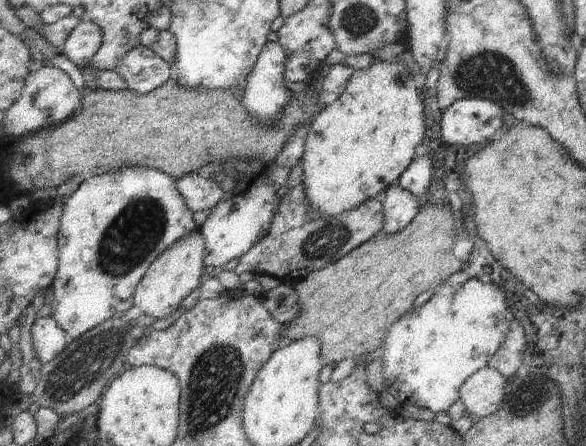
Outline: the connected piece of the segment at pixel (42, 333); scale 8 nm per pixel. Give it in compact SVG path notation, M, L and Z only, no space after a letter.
M55 316L39 318L33 331L38 358L45 364L57 359L69 347L69 333Z

